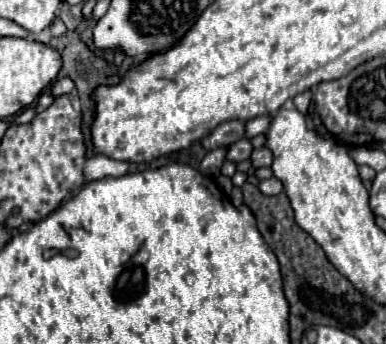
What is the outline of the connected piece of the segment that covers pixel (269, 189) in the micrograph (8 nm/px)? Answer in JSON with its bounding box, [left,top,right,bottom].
[259,176,283,196]

